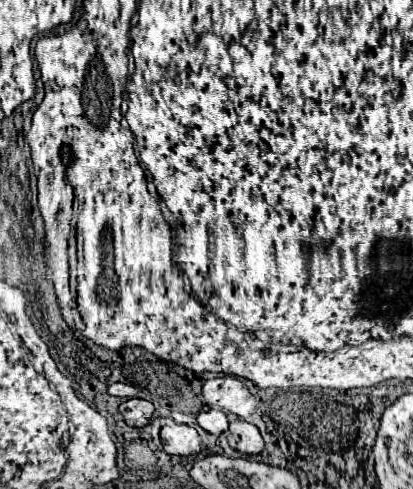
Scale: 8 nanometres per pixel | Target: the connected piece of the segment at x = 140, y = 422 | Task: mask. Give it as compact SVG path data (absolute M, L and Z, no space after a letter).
M131 398L131 400L123 400L119 406L119 412L125 418L127 426L147 426L151 422L153 416L153 404L147 400L139 400L139 398Z

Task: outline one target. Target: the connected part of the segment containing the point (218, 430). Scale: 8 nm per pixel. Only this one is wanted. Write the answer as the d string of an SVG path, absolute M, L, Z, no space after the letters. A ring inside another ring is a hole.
M219 408L203 410L197 414L197 424L209 434L223 434L227 430L227 416Z

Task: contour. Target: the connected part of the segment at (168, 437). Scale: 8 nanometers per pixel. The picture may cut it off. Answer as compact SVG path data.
M165 424L161 428L161 444L167 454L191 456L201 452L201 438L193 426L185 424Z

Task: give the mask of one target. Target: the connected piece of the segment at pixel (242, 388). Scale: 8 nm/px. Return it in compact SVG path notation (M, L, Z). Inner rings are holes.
M235 376L213 378L203 384L203 396L207 404L215 404L221 410L233 412L239 418L247 418L253 414L257 400L249 392L249 388Z

